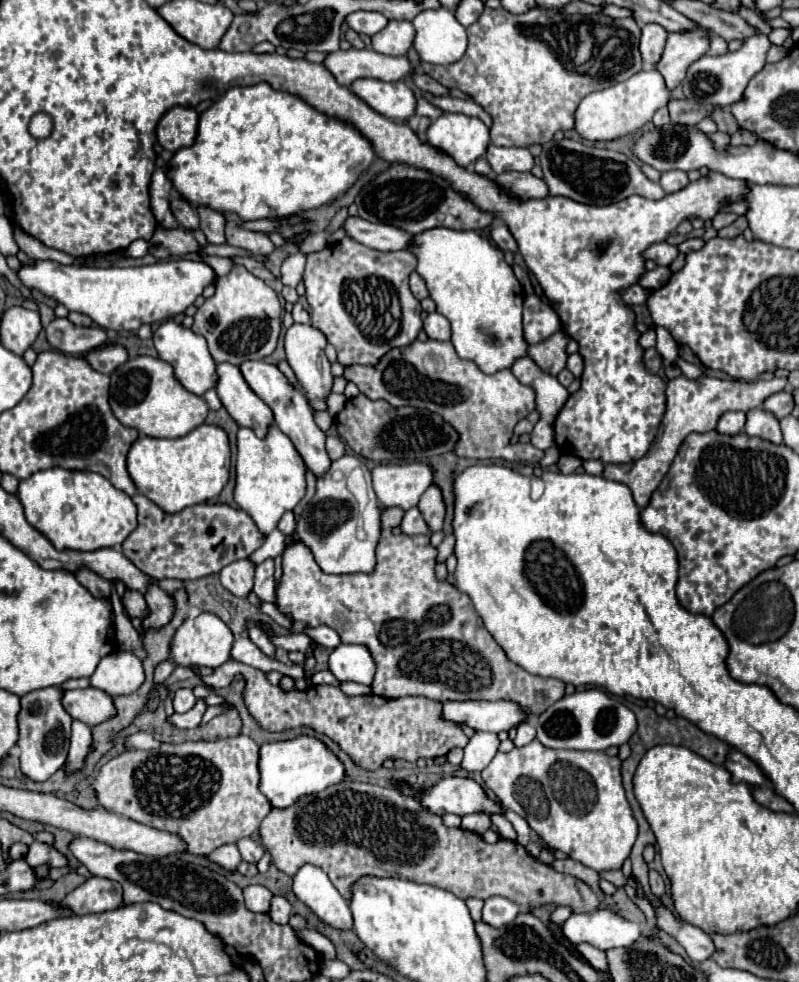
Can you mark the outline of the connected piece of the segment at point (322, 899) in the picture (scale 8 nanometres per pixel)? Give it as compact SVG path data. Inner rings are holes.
M302 866L292 884L294 894L326 924L332 928L352 930L352 914L348 902L332 886L330 878L316 866Z

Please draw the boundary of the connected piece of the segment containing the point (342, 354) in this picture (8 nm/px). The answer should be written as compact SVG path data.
M344 236L334 246L326 246L320 252L308 254L304 284L306 284L306 298L310 304L310 324L326 334L328 342L336 348L338 362L342 366L376 364L388 350L396 346L408 346L410 342L416 340L418 332L422 330L422 318L420 318L422 308L408 288L408 276L414 268L416 268L416 258L410 250L380 252L366 248L348 236Z

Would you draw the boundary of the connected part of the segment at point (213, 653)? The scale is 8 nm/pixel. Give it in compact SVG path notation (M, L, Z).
M202 612L196 618L186 618L184 624L176 630L170 644L170 660L176 666L184 666L184 668L200 668L200 666L218 668L220 664L230 660L232 642L234 642L234 634L230 632L230 628L216 614Z

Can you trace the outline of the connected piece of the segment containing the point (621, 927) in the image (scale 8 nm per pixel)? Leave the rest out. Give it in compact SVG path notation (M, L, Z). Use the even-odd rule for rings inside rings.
M602 908L592 914L572 914L562 924L562 934L572 942L588 942L600 950L630 946L640 938L640 926L626 920L620 912Z

